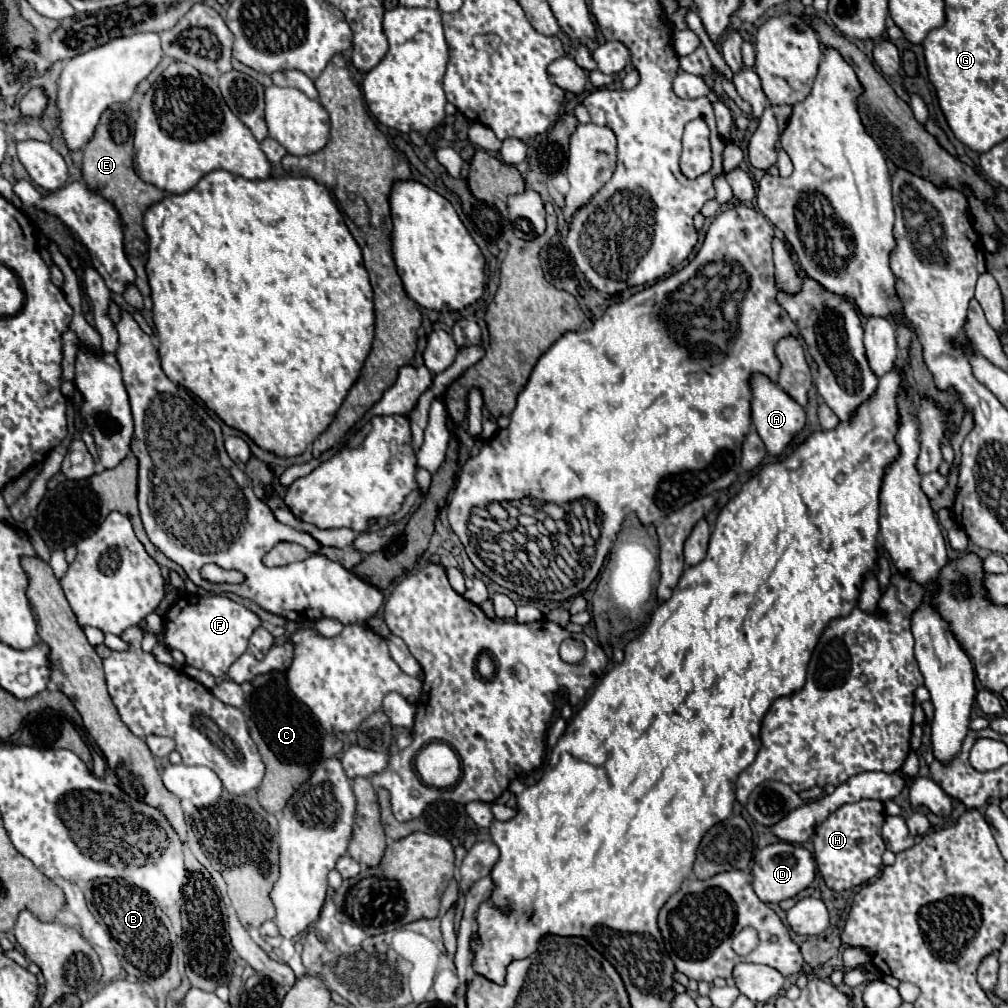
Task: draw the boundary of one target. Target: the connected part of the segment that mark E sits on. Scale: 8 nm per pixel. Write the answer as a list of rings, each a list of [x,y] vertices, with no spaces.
[[[116,103],[108,107],[100,117],[100,123],[96,127],[92,141],[84,147],[82,179],[90,191],[98,191],[104,199],[108,199],[116,207],[122,219],[122,225],[126,227],[126,231],[130,231],[130,235],[124,235],[126,257],[136,271],[136,287],[140,289],[144,297],[150,297],[150,287],[148,287],[148,279],[144,271],[146,257],[148,257],[148,237],[142,227],[142,215],[150,205],[158,203],[164,197],[164,193],[158,187],[138,179],[132,167],[132,161],[130,161],[132,159],[130,157],[130,131],[134,133],[134,115],[128,109],[128,105]]]

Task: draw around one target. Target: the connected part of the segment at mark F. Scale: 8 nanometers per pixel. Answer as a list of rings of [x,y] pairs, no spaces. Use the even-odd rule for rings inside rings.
[[[188,595],[178,599],[166,613],[162,637],[144,633],[142,651],[150,653],[152,647],[160,641],[168,649],[182,651],[186,655],[186,665],[202,669],[216,679],[224,679],[230,665],[246,653],[248,639],[258,627],[264,627],[264,621],[254,611],[224,595]]]

